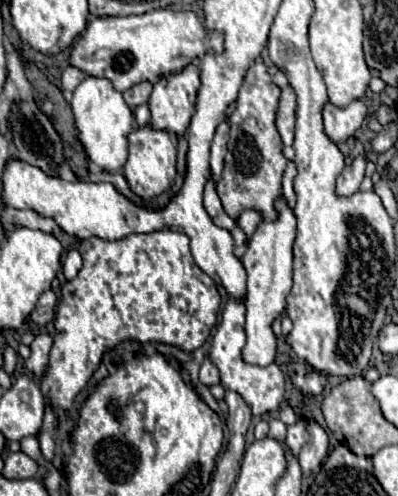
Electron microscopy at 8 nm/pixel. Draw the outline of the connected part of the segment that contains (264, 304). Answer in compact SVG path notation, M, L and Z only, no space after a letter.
M281 194L275 200L277 220L261 220L253 236L249 238L247 250L241 258L245 272L247 272L247 320L245 320L245 334L247 344L243 348L243 360L247 364L255 366L269 366L275 360L277 354L277 338L273 334L273 322L279 318L279 314L285 312L287 306L287 294L291 286L291 272L293 272L293 244L297 236L297 218L287 204L287 198Z

